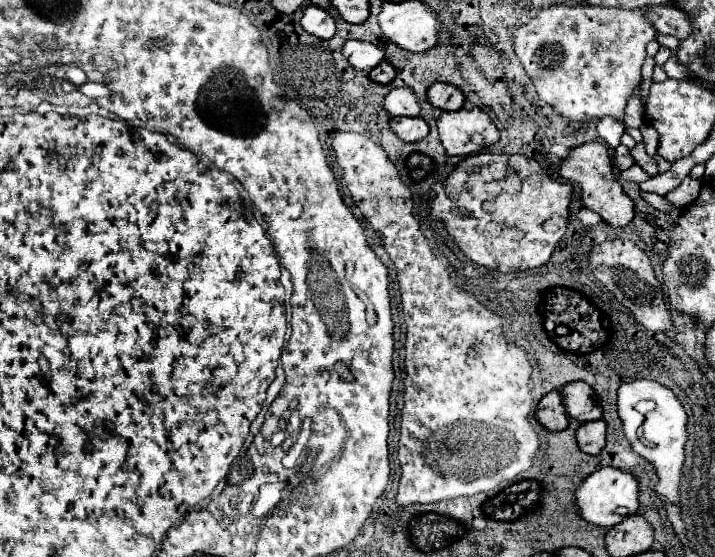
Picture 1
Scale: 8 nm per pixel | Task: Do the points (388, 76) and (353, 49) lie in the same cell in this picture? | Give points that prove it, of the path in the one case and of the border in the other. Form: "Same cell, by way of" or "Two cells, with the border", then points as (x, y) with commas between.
Two cells, with the border (369, 71), (372, 70), (372, 68), (378, 66), (378, 64), (381, 64), (385, 60)

